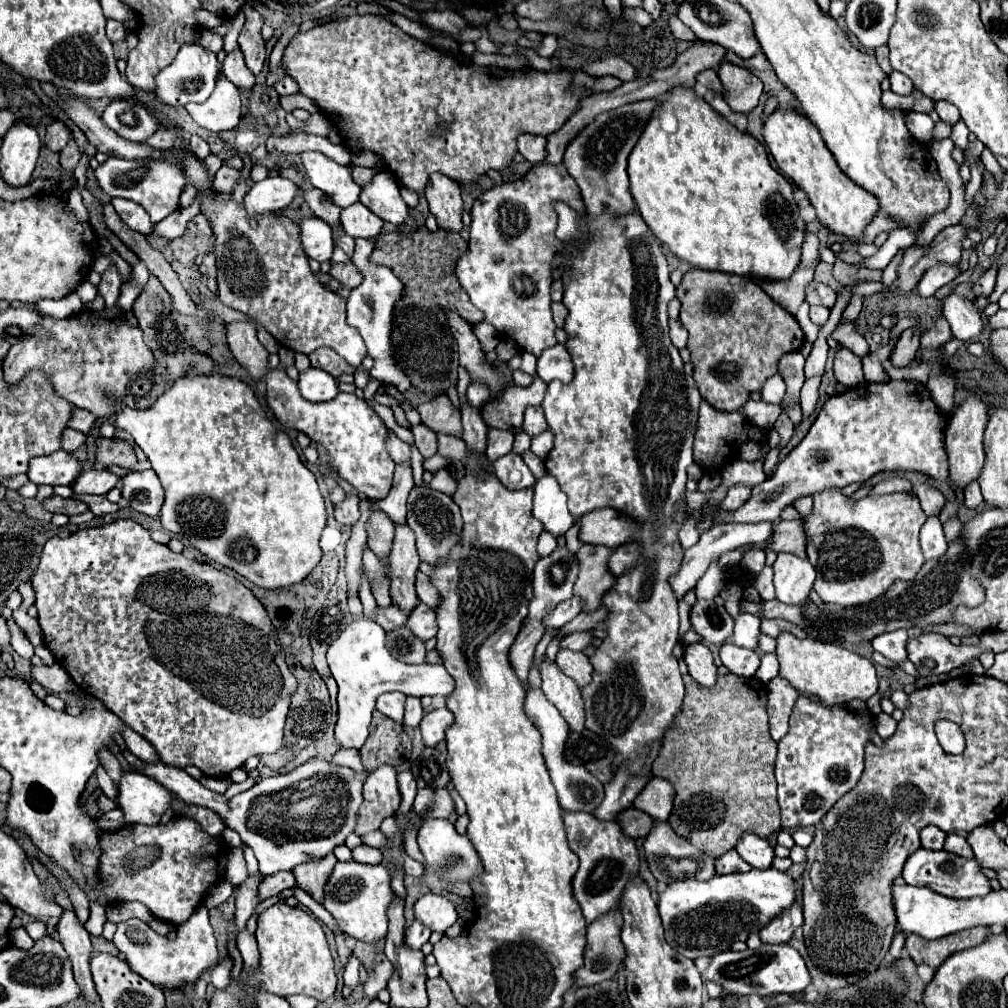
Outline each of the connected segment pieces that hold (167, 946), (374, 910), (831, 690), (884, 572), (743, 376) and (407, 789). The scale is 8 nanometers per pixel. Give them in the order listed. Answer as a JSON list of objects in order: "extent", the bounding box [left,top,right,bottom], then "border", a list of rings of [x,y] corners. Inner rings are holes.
[{"extent":[114,905,218,989],"border":[[[200,905],[194,915],[190,915],[190,919],[182,923],[182,927],[176,927],[174,941],[158,935],[144,921],[128,919],[124,923],[118,923],[114,945],[126,955],[126,961],[138,975],[162,989],[182,989],[184,985],[194,985],[204,971],[218,963],[216,939],[208,923],[208,909],[204,905]]]},{"extent":[324,861,394,943],"border":[[[358,861],[336,863],[328,883],[326,883],[326,899],[324,907],[338,921],[342,931],[358,941],[374,943],[388,933],[388,905],[394,899],[394,891],[390,887],[390,871],[384,865],[364,865]]]},{"extent":[776,633,878,705],"border":[[[782,633],[782,637],[776,639],[776,655],[780,661],[780,675],[788,677],[788,681],[800,691],[800,693],[812,693],[820,697],[826,705],[838,705],[848,703],[852,699],[866,701],[878,691],[878,677],[872,661],[866,657],[852,653],[840,645],[824,643],[812,637],[798,639],[792,633]]]},{"extent":[802,489,926,607],"border":[[[828,489],[814,495],[814,509],[802,521],[808,535],[808,543],[816,537],[816,545],[808,545],[808,559],[816,569],[814,591],[824,603],[836,603],[840,607],[870,603],[882,593],[886,593],[892,583],[914,579],[924,563],[918,533],[926,521],[926,515],[922,513],[920,501],[912,491],[890,493],[880,497],[868,495],[856,503],[850,503],[840,489]]]},{"extent":[676,269,804,411],"border":[[[690,269],[676,287],[676,297],[682,303],[680,321],[690,333],[688,349],[694,365],[692,377],[700,395],[720,411],[742,409],[750,393],[760,391],[764,381],[778,373],[780,357],[798,351],[804,343],[798,321],[774,303],[750,277]]]},{"extent":[398,771,416,815],"border":[[[410,771],[398,773],[398,787],[400,787],[400,793],[402,793],[402,805],[400,805],[398,813],[402,815],[402,813],[408,813],[412,809],[412,801],[416,797],[416,781],[414,781]]]}]

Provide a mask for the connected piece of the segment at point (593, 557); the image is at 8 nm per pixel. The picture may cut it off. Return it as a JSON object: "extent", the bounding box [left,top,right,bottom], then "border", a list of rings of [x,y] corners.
{"extent":[574,545,614,613],"border":[[[582,545],[576,555],[574,561],[578,563],[578,581],[574,583],[574,595],[578,595],[582,599],[582,611],[592,613],[600,607],[600,599],[602,595],[612,587],[614,583],[614,575],[610,575],[610,571],[606,569],[606,561],[610,557],[612,549],[608,547],[594,547],[594,545]]]}

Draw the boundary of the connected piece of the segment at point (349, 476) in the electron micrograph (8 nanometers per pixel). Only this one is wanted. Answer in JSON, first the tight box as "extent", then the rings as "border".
{"extent":[266,369,394,499],"border":[[[272,369],[266,375],[266,385],[268,405],[284,427],[298,429],[310,435],[310,439],[322,443],[330,453],[340,477],[346,479],[354,489],[358,489],[360,495],[368,499],[386,497],[394,477],[394,463],[390,461],[390,455],[386,451],[388,427],[366,403],[366,399],[348,393],[338,393],[332,401],[308,403],[306,399],[302,399],[296,381],[292,381],[284,369]]]}

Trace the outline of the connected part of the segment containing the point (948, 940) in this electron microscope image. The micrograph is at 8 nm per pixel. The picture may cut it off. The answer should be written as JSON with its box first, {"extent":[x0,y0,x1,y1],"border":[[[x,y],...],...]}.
{"extent":[904,927,992,969],"border":[[[972,927],[972,929],[964,929],[962,933],[952,933],[934,941],[926,941],[922,937],[910,935],[906,937],[904,947],[918,965],[926,963],[932,969],[938,969],[946,957],[984,943],[986,937],[990,937],[990,933],[992,933],[990,927]]]}

